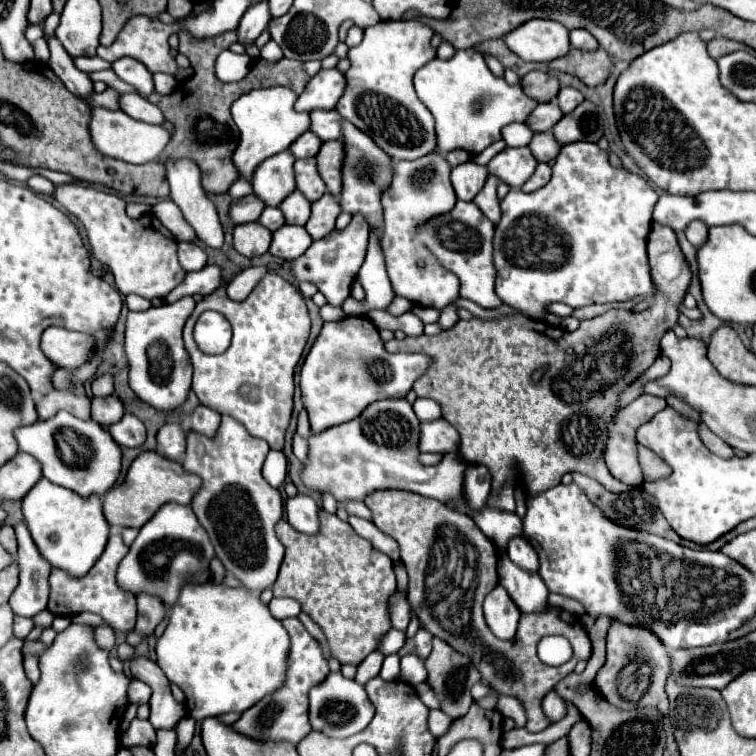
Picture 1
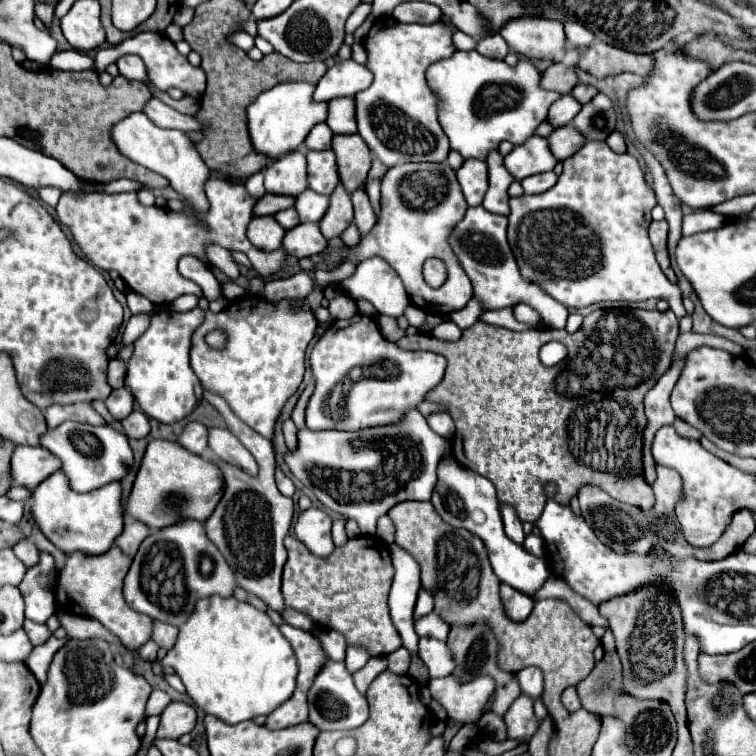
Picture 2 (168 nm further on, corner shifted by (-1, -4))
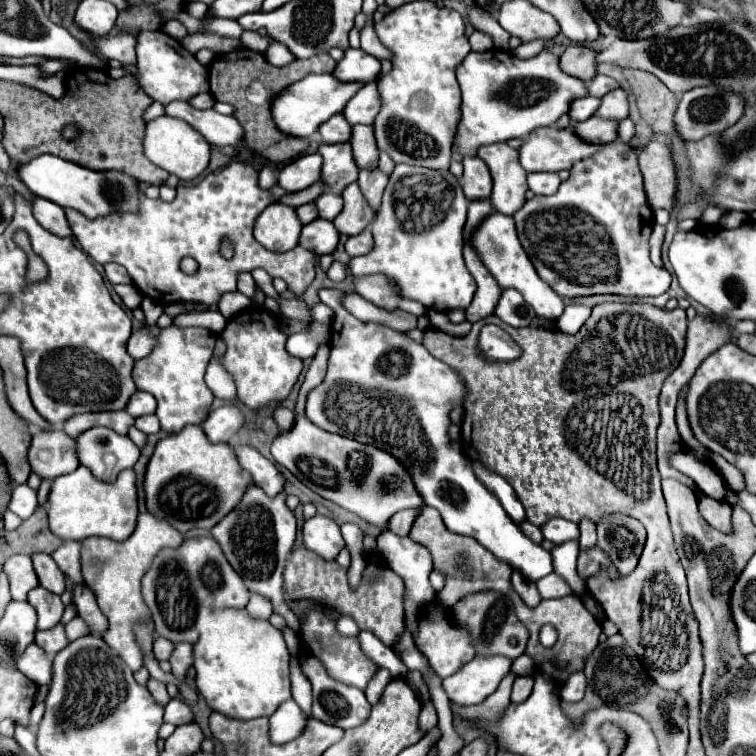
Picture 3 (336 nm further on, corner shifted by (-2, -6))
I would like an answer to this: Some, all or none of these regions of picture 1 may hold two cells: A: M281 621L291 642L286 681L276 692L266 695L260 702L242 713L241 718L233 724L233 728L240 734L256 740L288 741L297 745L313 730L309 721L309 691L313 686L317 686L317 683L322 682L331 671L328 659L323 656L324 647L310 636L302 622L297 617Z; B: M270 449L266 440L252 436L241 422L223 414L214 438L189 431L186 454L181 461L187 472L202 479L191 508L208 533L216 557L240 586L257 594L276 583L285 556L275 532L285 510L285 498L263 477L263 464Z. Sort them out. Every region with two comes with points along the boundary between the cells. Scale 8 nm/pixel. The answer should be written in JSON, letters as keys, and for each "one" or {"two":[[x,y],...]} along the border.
{"A":"one","B":"one"}

